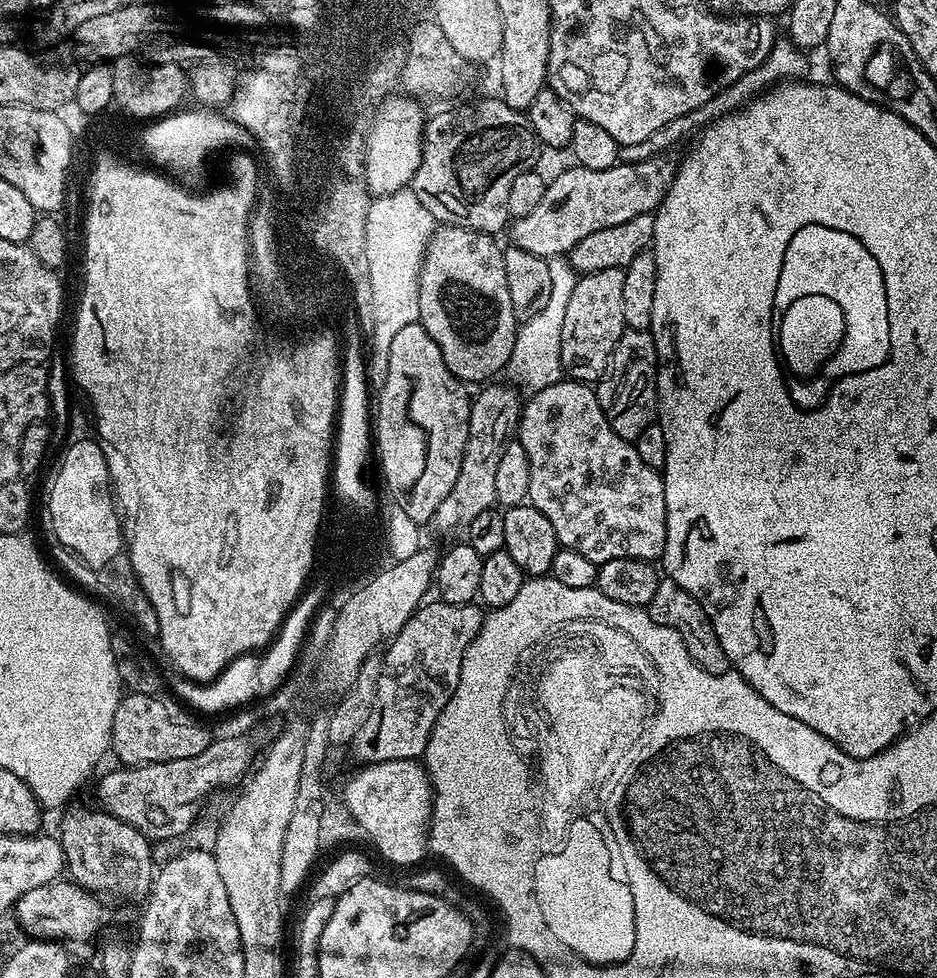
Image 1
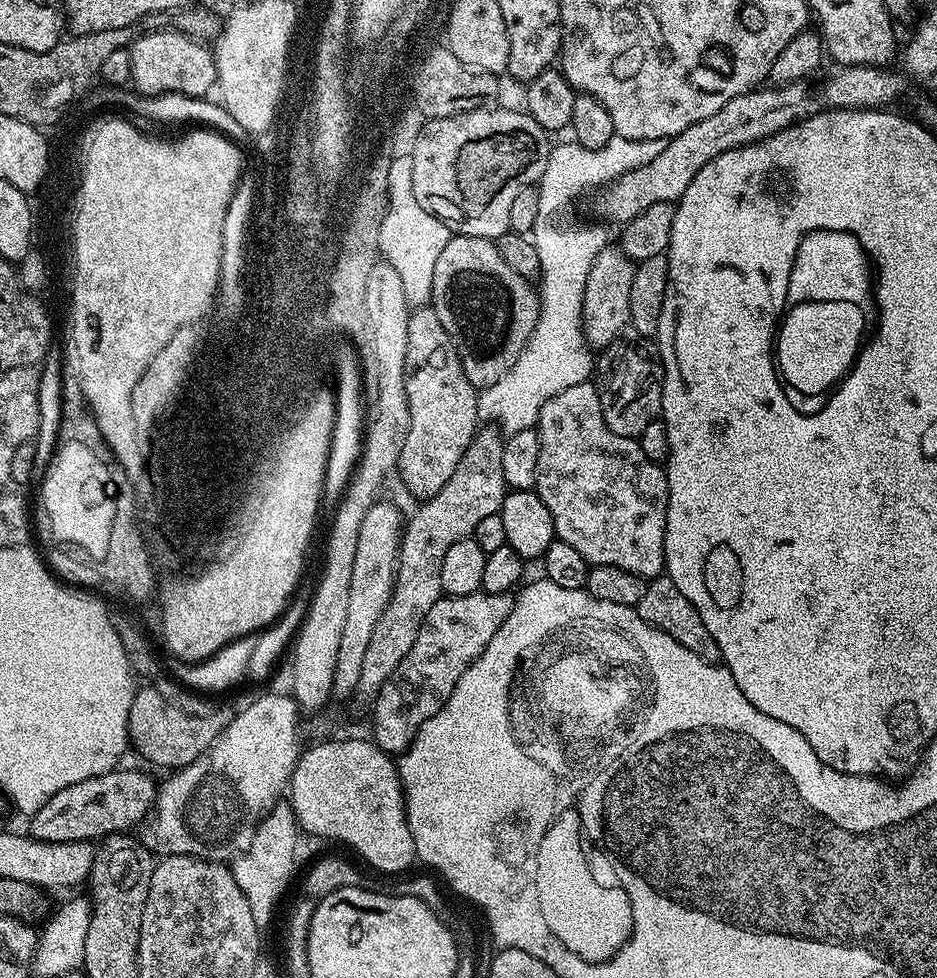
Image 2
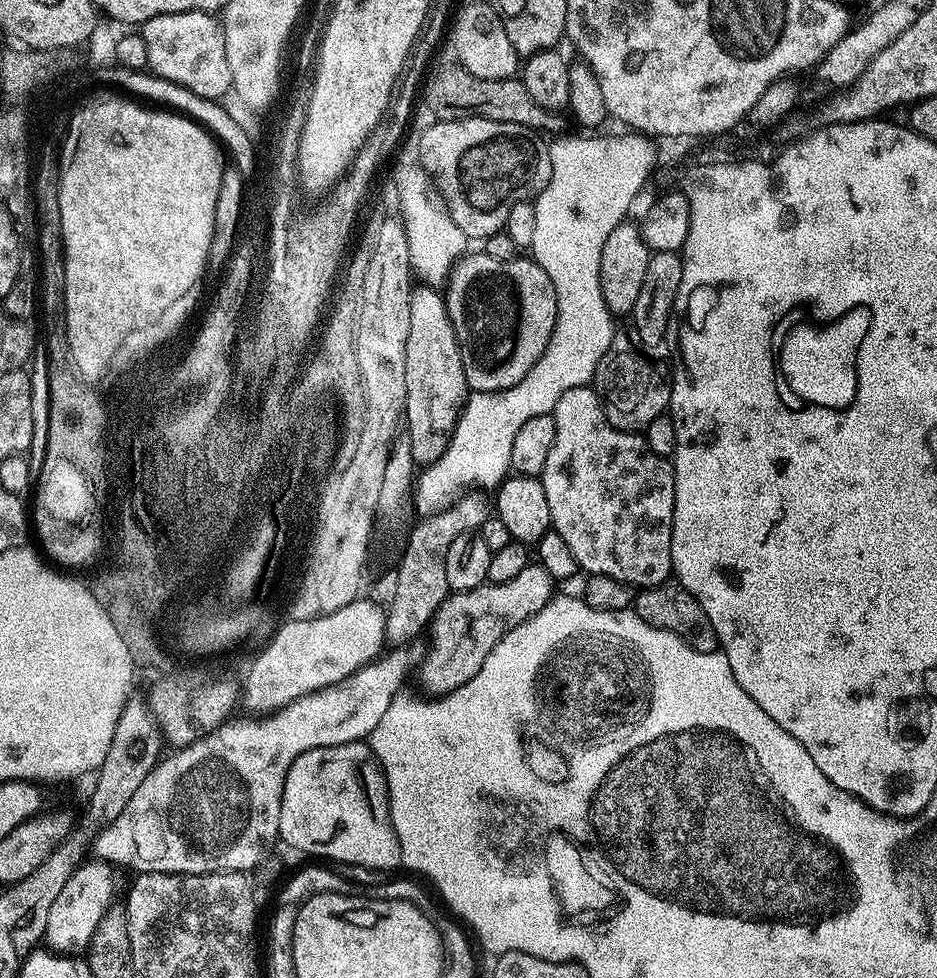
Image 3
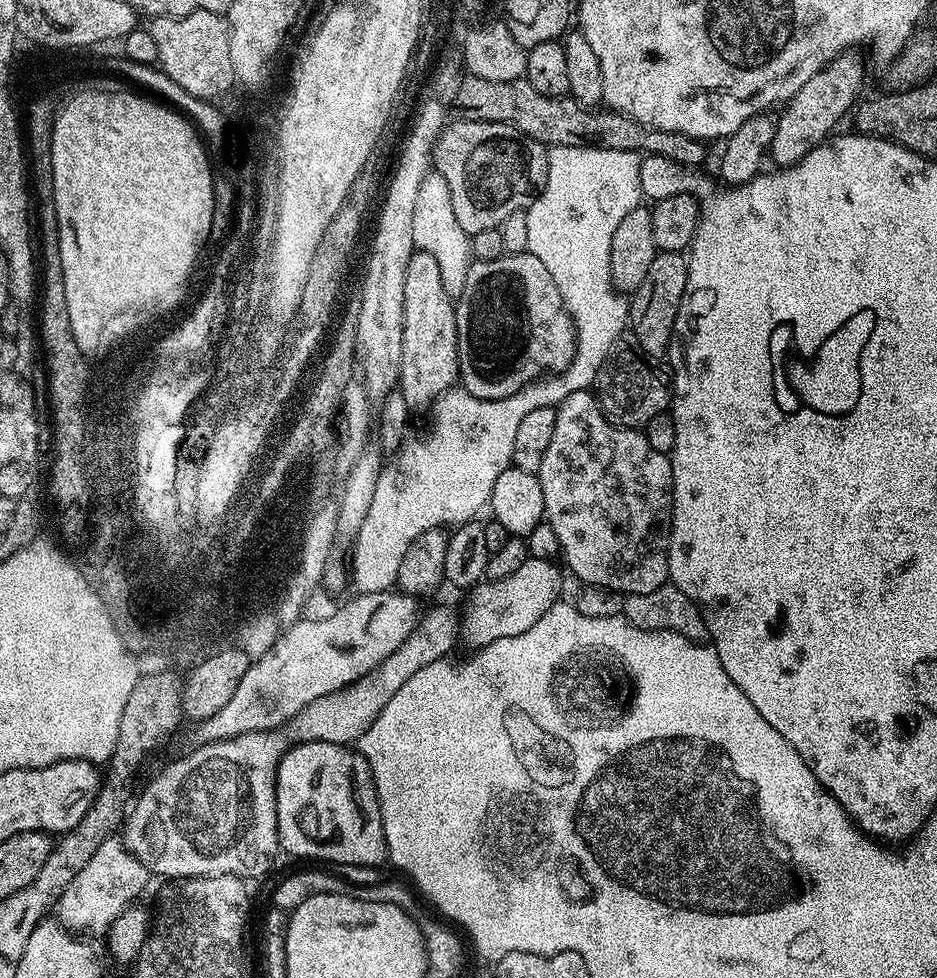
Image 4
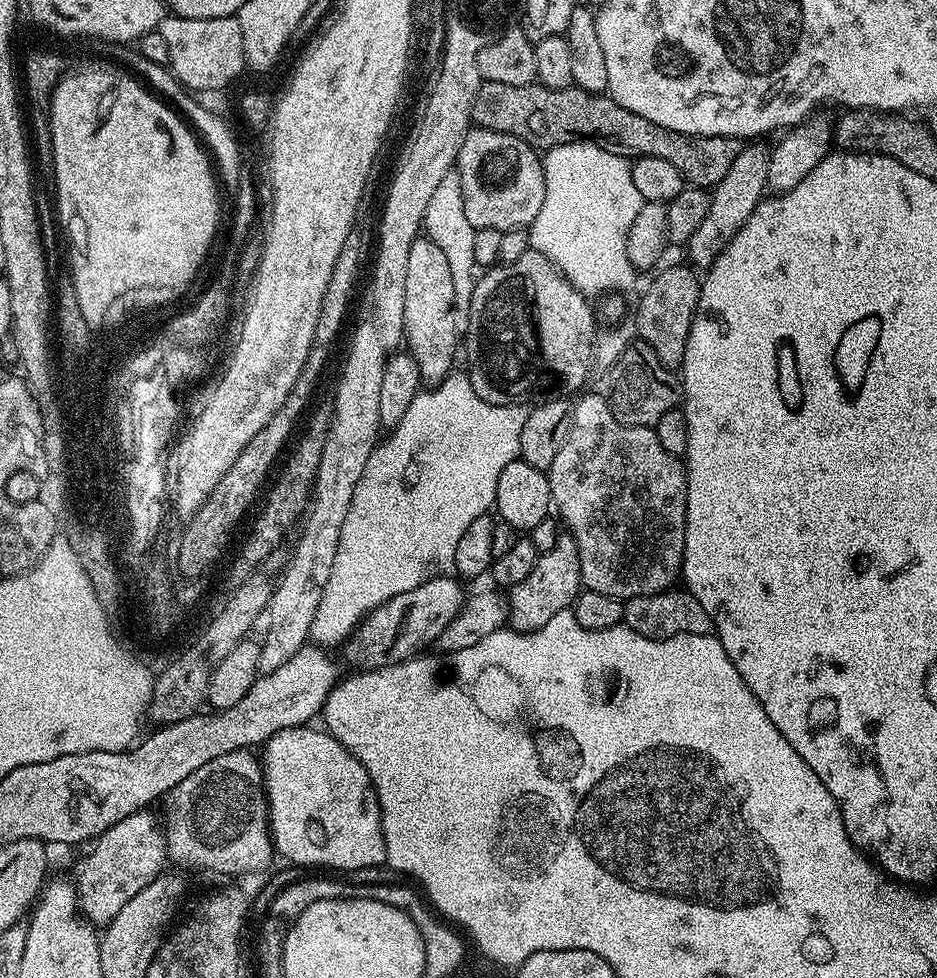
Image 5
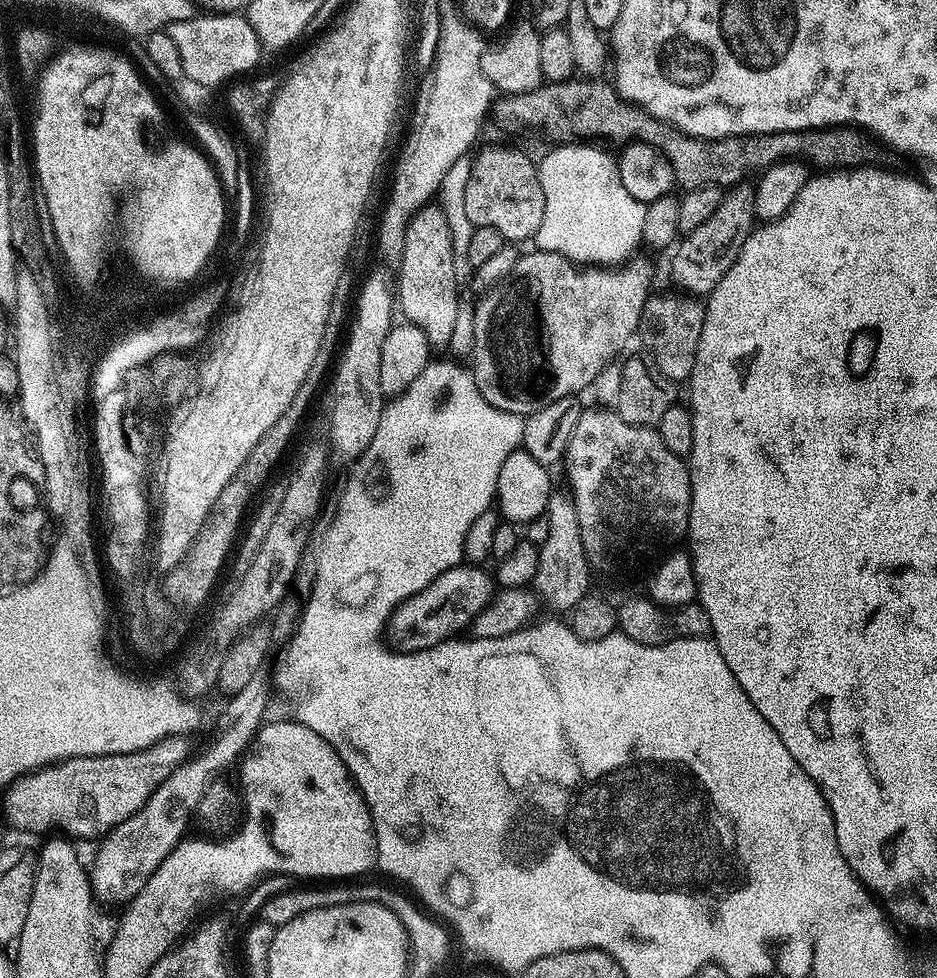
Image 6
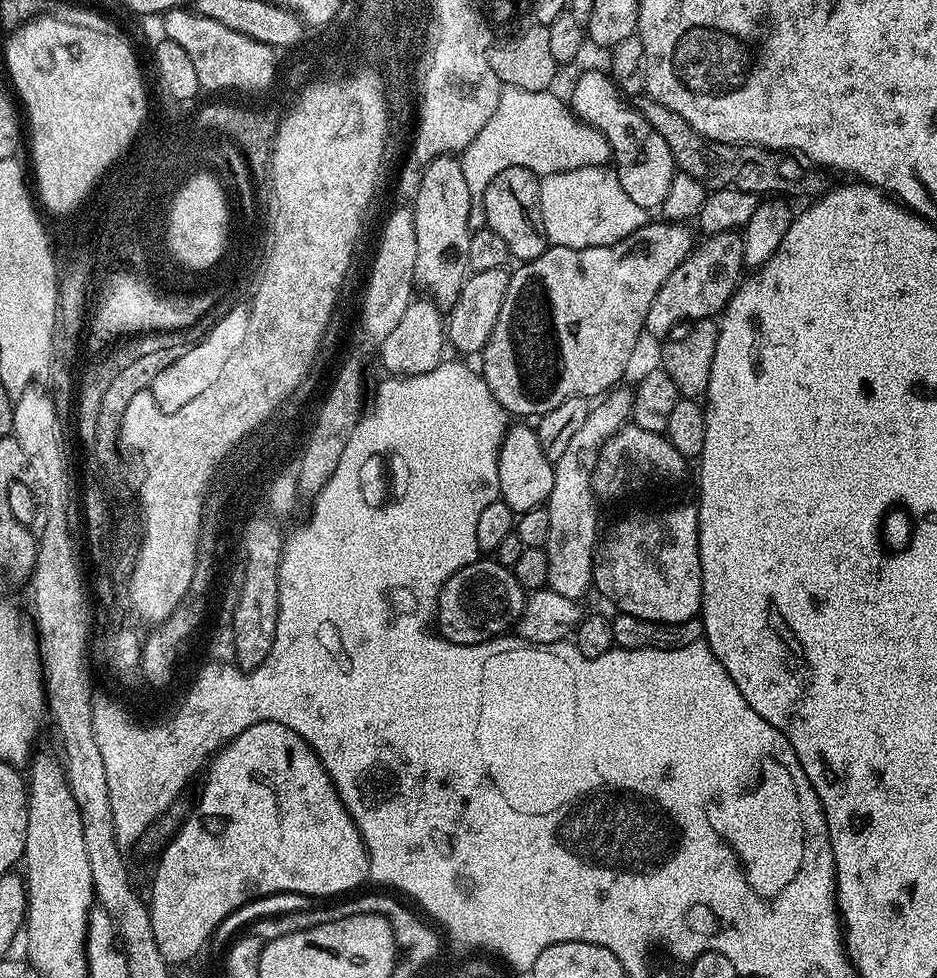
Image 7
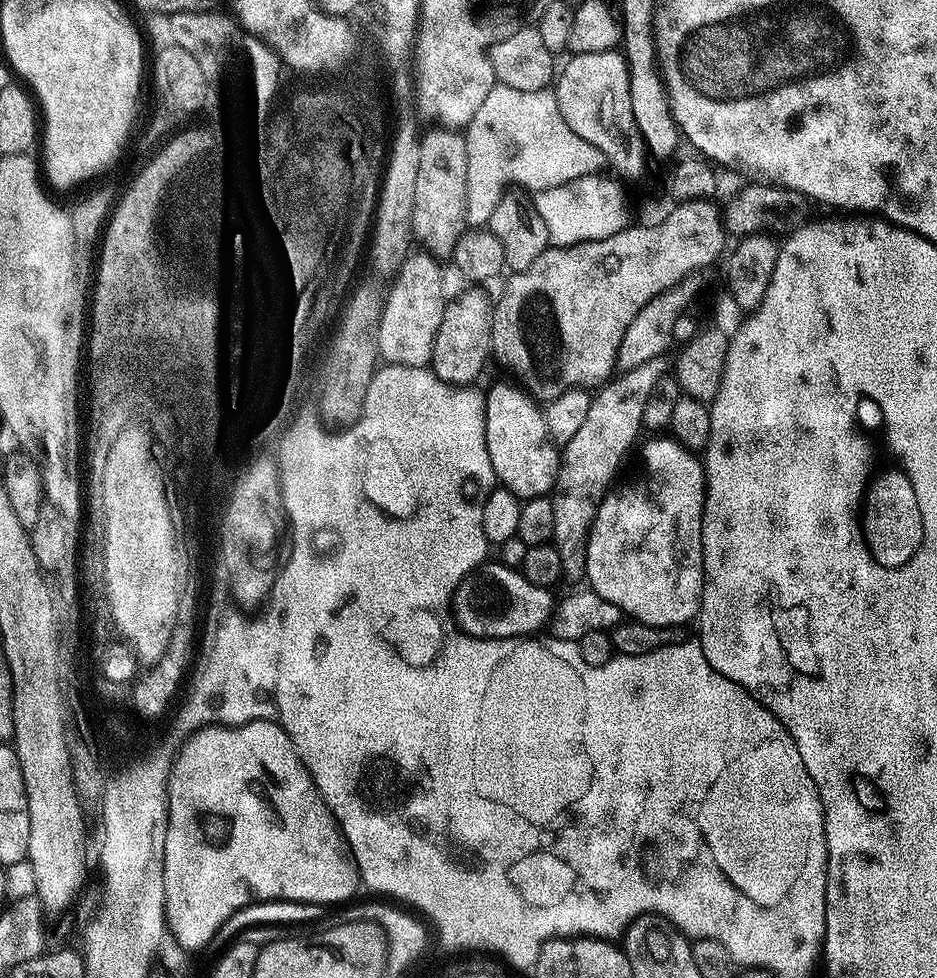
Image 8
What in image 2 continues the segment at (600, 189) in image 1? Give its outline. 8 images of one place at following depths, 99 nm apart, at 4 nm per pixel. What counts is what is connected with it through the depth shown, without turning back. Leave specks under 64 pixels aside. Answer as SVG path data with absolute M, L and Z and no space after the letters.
M866 64L832 66L829 72L821 71L807 80L761 86L738 98L730 98L718 114L702 118L702 122L694 122L694 126L671 137L666 150L662 150L654 162L646 162L646 166L638 166L638 170L630 170L612 183L603 185L599 193L600 212L608 220L617 220L617 225L629 224L649 206L679 201L680 196L686 194L686 186L694 182L694 174L698 174L706 162L718 158L718 154L726 154L726 150L765 140L800 120L819 112L831 112L834 108L883 109L891 105L888 103L900 92L899 82L888 71L884 66L869 68Z

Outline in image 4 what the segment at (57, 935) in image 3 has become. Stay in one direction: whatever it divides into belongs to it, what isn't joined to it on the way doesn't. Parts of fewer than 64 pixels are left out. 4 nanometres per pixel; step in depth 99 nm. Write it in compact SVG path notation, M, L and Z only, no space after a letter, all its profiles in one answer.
M107 840L94 852L82 871L63 891L54 912L57 923L65 931L90 930L105 935L109 926L129 907L144 890L150 873L128 853L121 841Z

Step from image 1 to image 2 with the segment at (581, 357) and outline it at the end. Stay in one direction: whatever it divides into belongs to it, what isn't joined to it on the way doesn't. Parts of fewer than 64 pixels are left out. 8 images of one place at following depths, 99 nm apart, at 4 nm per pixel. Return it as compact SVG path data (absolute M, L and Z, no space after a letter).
M605 246L594 258L594 266L590 266L590 275L586 278L586 294L582 302L584 340L589 348L607 349L629 323L630 285L634 282L636 266L637 261L630 259L618 246Z

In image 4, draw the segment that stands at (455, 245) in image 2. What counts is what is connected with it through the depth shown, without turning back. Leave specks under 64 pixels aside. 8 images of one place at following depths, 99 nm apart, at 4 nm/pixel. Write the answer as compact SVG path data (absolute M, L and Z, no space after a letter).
M527 250L505 254L494 262L475 261L466 270L466 282L462 294L455 297L456 345L460 363L460 379L463 391L474 398L501 400L510 394L518 394L525 384L540 379L548 373L558 373L567 368L576 353L576 332L568 311L564 308L550 278L550 270L534 254Z

